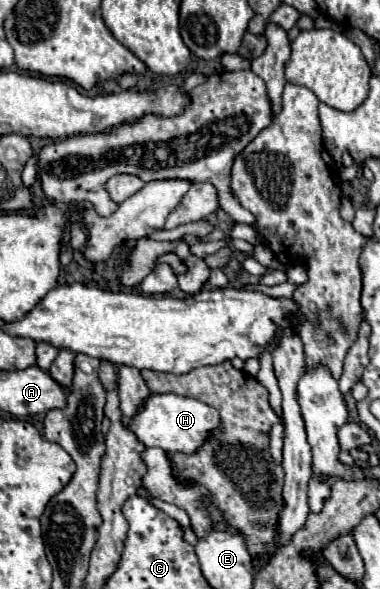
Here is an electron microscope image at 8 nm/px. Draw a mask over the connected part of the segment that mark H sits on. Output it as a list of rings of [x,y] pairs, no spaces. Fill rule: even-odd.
[[[166,393],[166,395],[150,395],[144,403],[144,409],[136,413],[130,423],[130,431],[146,445],[146,447],[160,447],[168,453],[196,453],[212,433],[220,429],[220,413],[202,401]]]

